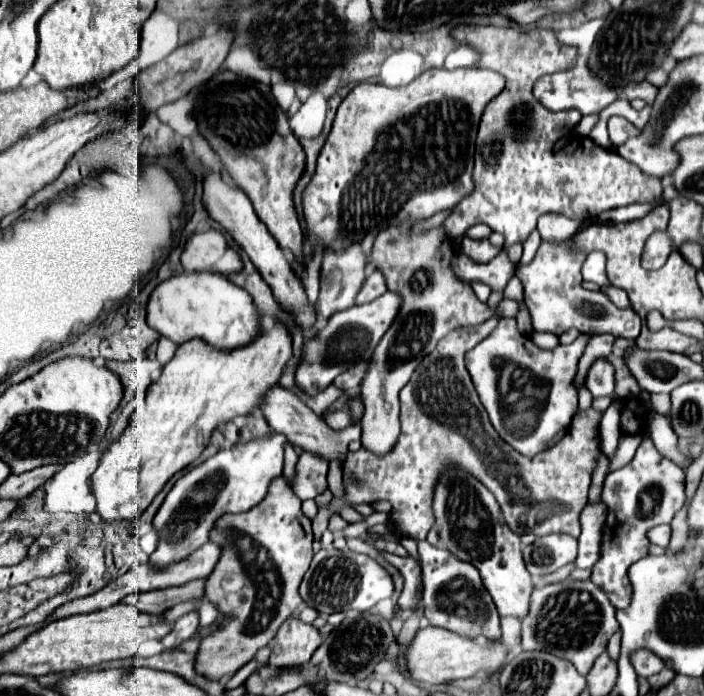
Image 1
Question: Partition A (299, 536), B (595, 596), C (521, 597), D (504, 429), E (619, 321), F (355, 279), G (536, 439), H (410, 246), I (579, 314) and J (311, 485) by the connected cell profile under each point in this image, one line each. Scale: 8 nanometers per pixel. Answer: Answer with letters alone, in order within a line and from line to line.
A
B
C
D G
E I
F
H
J

